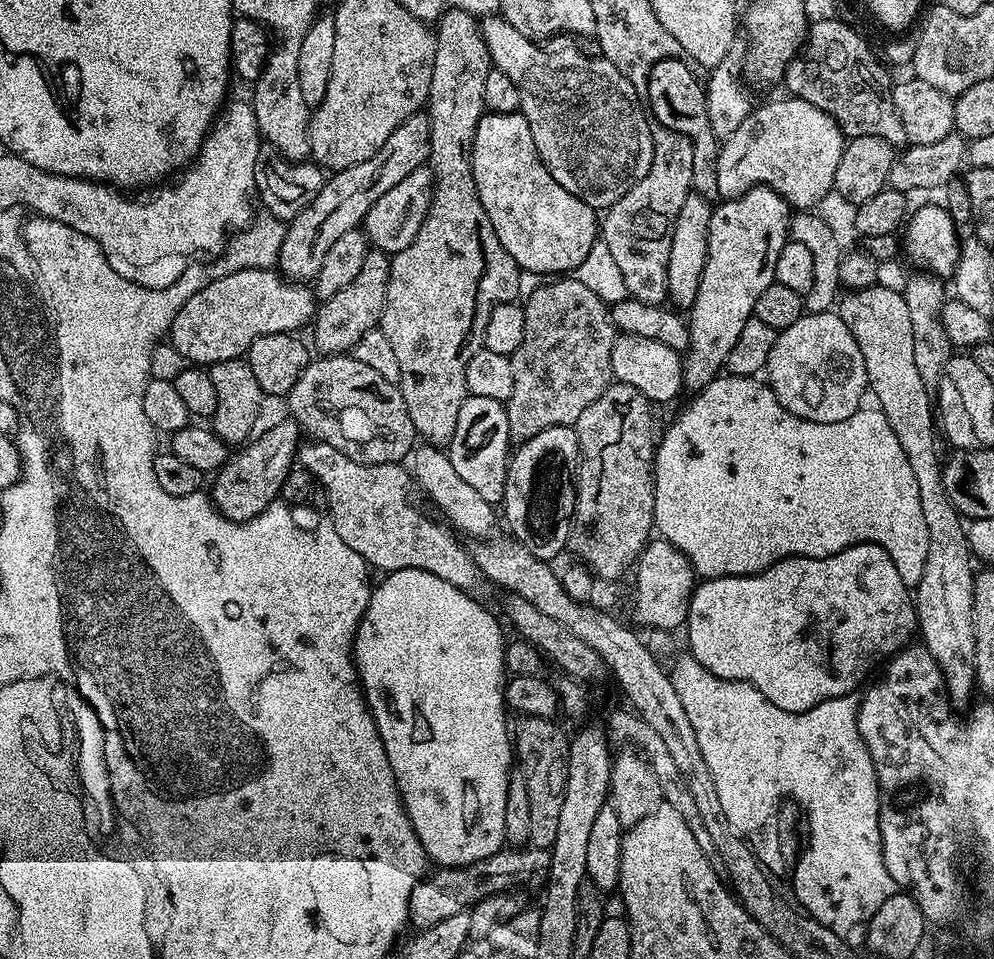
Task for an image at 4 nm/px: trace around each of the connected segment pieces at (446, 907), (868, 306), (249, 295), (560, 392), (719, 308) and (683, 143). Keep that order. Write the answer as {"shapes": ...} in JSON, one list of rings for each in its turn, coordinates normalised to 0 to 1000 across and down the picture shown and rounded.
{"shapes":[[[[527,882],[522,886],[504,886],[493,899],[482,897],[464,905],[440,904],[416,924],[410,942],[410,962],[419,970],[432,968],[437,966],[437,961],[445,961],[445,957],[474,949],[478,943],[485,941],[485,936],[493,936],[526,923],[523,922],[526,918],[546,920],[551,916],[554,894],[554,887],[550,884]]],[[[883,295],[877,297],[876,300],[862,300],[853,302],[844,310],[843,324],[847,336],[851,336],[851,340],[859,348],[859,357],[863,357],[863,365],[867,365],[867,373],[871,382],[871,390],[873,391],[873,405],[881,412],[880,420],[888,430],[891,440],[895,440],[895,448],[899,448],[900,455],[903,457],[903,462],[907,464],[907,469],[911,469],[911,482],[915,482],[915,490],[920,490],[920,503],[924,503],[924,523],[928,523],[928,540],[932,540],[932,557],[934,558],[934,572],[932,574],[932,591],[928,594],[928,603],[920,611],[920,633],[922,635],[922,653],[924,656],[925,666],[928,668],[931,676],[936,678],[936,682],[944,690],[946,701],[950,705],[950,721],[954,723],[955,731],[959,735],[979,733],[978,722],[983,721],[982,703],[980,694],[980,644],[978,637],[980,636],[980,591],[978,592],[978,584],[980,585],[980,577],[978,570],[974,567],[974,556],[972,554],[971,543],[967,536],[962,533],[956,519],[953,517],[952,507],[949,506],[949,487],[948,477],[942,468],[942,455],[944,459],[944,442],[940,437],[940,417],[936,414],[936,406],[928,398],[928,394],[924,391],[924,382],[920,379],[920,340],[915,340],[915,322],[911,319],[911,311],[908,304],[900,306],[899,302],[889,301]]],[[[248,279],[242,284],[230,284],[227,288],[218,288],[210,291],[209,296],[203,302],[199,302],[199,307],[195,307],[195,311],[191,311],[179,323],[179,327],[175,332],[171,343],[171,357],[179,365],[179,369],[183,369],[183,373],[193,382],[212,382],[219,377],[227,377],[228,375],[242,374],[248,368],[249,362],[260,352],[264,352],[268,348],[280,348],[288,346],[291,348],[301,347],[301,342],[309,343],[315,337],[316,331],[320,324],[320,310],[309,295],[298,295],[287,290],[281,283],[271,282],[269,279]]],[[[555,290],[552,292],[555,292],[552,296],[551,293],[544,294],[537,302],[537,307],[533,307],[526,314],[525,320],[529,327],[529,348],[525,348],[525,361],[521,361],[521,365],[517,365],[513,372],[517,382],[517,407],[509,418],[509,424],[511,428],[511,454],[519,461],[537,457],[537,453],[545,453],[545,448],[553,448],[557,444],[569,446],[578,443],[580,436],[586,432],[586,428],[590,428],[590,423],[594,423],[594,419],[598,419],[598,415],[606,412],[618,396],[616,391],[616,366],[622,347],[620,338],[616,334],[613,318],[609,317],[606,311],[602,311],[602,307],[598,307],[598,302],[594,302],[594,298],[590,298],[584,292],[578,290]]],[[[757,196],[737,209],[721,212],[714,227],[712,245],[712,264],[710,277],[706,282],[706,294],[702,298],[702,311],[698,311],[691,331],[692,365],[687,372],[688,405],[699,411],[706,408],[726,385],[734,373],[734,364],[742,357],[746,340],[758,330],[763,315],[763,307],[771,302],[781,291],[783,265],[787,257],[795,249],[795,214],[778,198],[778,196]]],[[[662,128],[656,129],[656,151],[658,165],[650,186],[632,196],[630,202],[607,222],[606,253],[614,261],[618,273],[622,273],[633,310],[667,318],[672,307],[670,277],[674,273],[676,237],[682,219],[686,219],[686,211],[690,211],[696,199],[698,152],[692,142]]]]}

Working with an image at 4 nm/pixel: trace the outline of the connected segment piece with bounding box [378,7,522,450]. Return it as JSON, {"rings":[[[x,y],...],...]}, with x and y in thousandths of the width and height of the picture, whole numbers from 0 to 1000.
{"rings":[[[452,7],[447,16],[443,18],[437,29],[439,35],[439,51],[437,52],[437,73],[433,81],[433,94],[431,95],[431,106],[429,120],[433,131],[433,161],[431,162],[430,174],[435,176],[437,195],[435,197],[435,213],[431,216],[431,226],[425,231],[421,244],[414,252],[403,263],[393,268],[392,294],[388,298],[388,315],[386,326],[380,339],[383,346],[388,348],[392,361],[400,373],[400,386],[402,387],[402,399],[400,401],[404,415],[408,419],[408,432],[412,432],[412,440],[416,440],[416,448],[420,456],[428,464],[435,464],[441,468],[450,468],[451,462],[457,457],[457,447],[461,444],[461,428],[465,428],[465,419],[471,413],[469,403],[469,382],[477,369],[487,362],[487,349],[489,348],[489,336],[493,336],[493,327],[499,317],[513,317],[521,310],[521,290],[524,279],[509,265],[509,257],[501,252],[501,244],[497,244],[497,236],[493,236],[493,227],[485,215],[485,211],[479,201],[479,191],[475,180],[475,149],[481,127],[489,119],[485,93],[489,86],[491,72],[496,70],[495,62],[491,55],[491,49],[487,39],[483,36],[483,27],[480,18],[469,10]]]}

